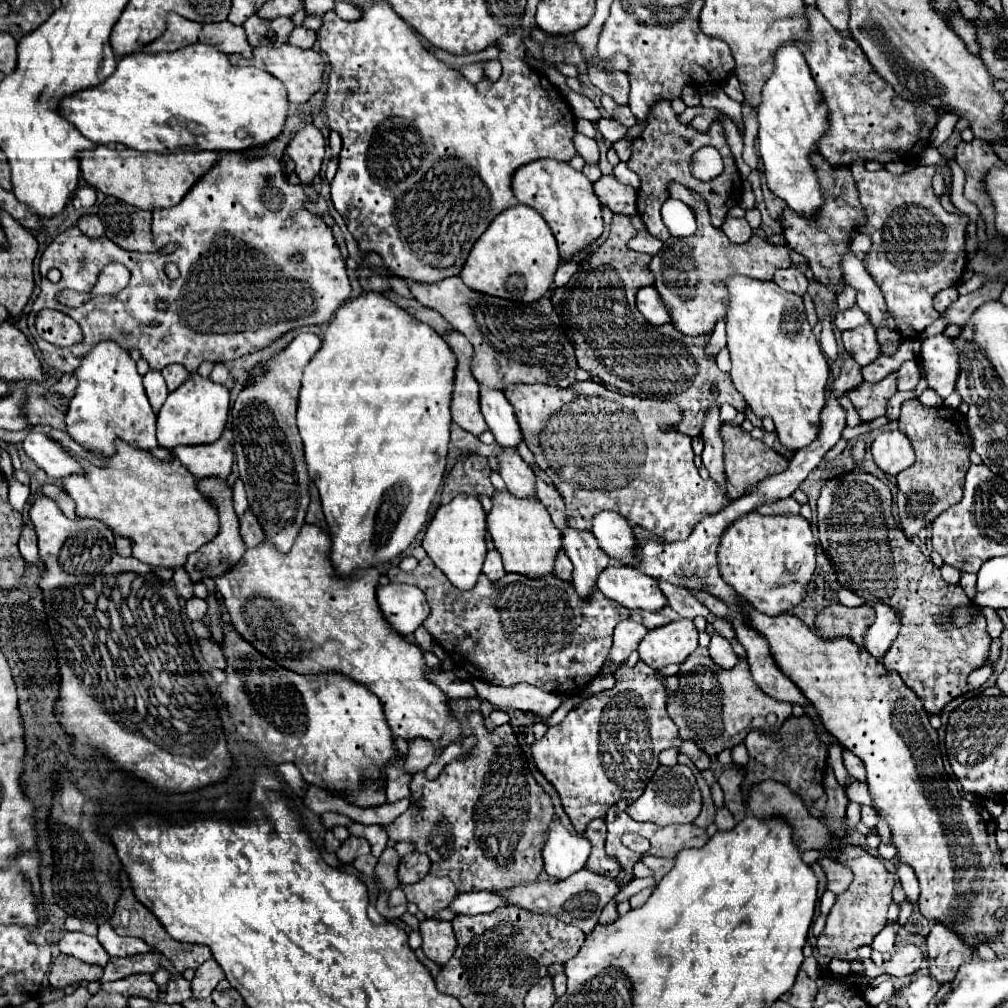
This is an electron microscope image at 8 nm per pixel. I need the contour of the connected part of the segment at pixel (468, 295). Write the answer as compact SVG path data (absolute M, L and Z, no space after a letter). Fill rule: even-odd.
M460 277L442 279L432 285L412 281L406 283L422 305L436 309L474 345L476 357L472 359L472 373L482 385L504 391L514 383L548 383L554 387L570 387L578 381L574 345L562 329L550 295L544 295L544 299L534 303L516 303L472 291Z

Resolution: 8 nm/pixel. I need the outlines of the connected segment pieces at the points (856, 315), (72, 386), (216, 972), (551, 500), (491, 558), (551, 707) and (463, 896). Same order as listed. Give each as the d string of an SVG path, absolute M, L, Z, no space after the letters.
M852 307L848 311L838 311L834 317L834 325L840 333L856 329L858 325L864 325L864 323L868 323L868 317L860 311L860 307Z
M68 373L68 375L64 375L52 389L54 389L54 391L60 391L66 399L72 399L72 395L74 395L74 391L76 391L76 377L74 377L72 373Z
M208 959L204 965L196 969L196 975L192 979L192 997L194 999L208 997L222 979L224 979L222 967L214 959Z
M538 479L536 483L536 489L538 489L538 499L542 501L542 505L548 509L554 525L564 531L566 527L566 505L564 505L564 499L562 495L558 493L558 489L554 485L548 485L548 483L542 483Z
M494 549L494 551L488 551L482 573L484 573L490 581L498 581L498 579L502 579L502 577L506 575L506 571L504 571L504 567L502 567L502 557L500 557L500 553L498 553L496 549Z
M474 681L474 687L478 695L482 695L482 699L490 701L492 705L502 709L512 707L518 711L528 711L536 715L542 723L546 723L562 703L562 699L558 699L556 693L542 691L528 683L520 683L516 687L496 687L484 681Z
M472 891L472 893L460 893L450 909L464 913L464 915L478 915L478 913L492 913L498 907L506 907L508 903L504 903L504 899L500 899L500 895L496 893L488 893L488 891Z

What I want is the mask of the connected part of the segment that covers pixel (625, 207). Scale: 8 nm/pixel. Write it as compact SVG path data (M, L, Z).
M604 175L594 183L594 193L600 203L606 205L612 213L636 215L636 191L628 185L616 181L614 175Z

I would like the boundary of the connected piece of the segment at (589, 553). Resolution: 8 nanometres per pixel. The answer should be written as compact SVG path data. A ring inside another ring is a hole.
M568 527L562 533L564 549L570 561L574 563L574 581L578 595L590 595L592 587L596 587L596 575L608 567L608 555L600 551L596 537L590 531L574 531Z

